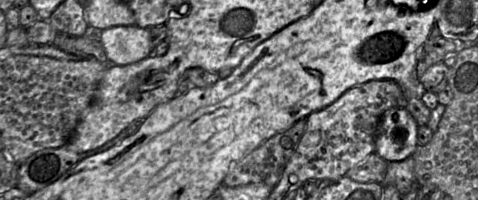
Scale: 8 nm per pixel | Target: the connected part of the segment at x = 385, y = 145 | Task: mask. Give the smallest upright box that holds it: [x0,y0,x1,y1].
[375,107,418,161]

